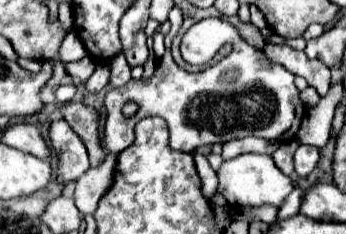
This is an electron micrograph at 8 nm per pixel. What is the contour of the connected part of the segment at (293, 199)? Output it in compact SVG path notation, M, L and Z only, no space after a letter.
M295 188L283 202L283 206L279 208L279 218L289 218L289 216L295 216L299 214L299 206L301 206L301 200L303 200L303 194L305 190L301 188Z

